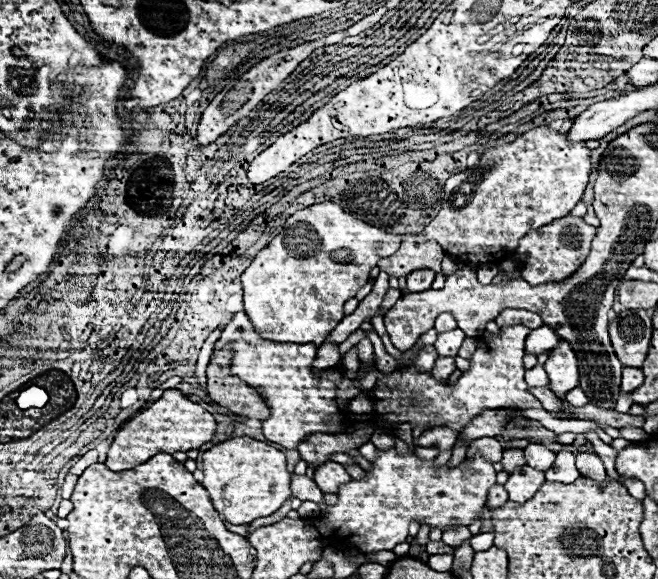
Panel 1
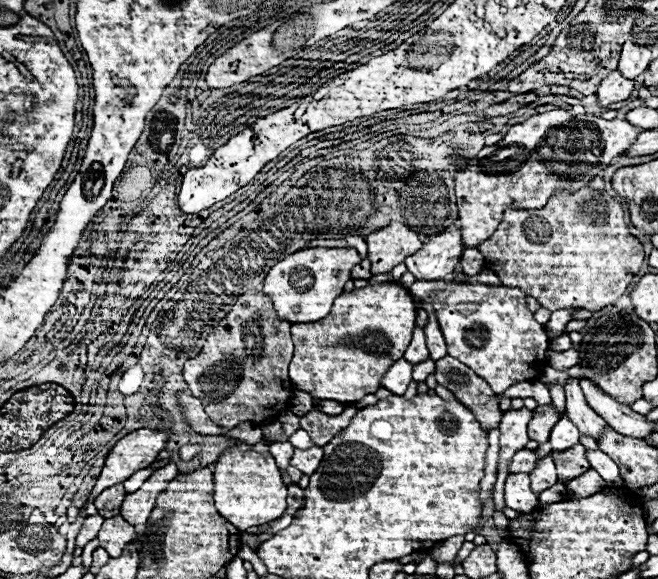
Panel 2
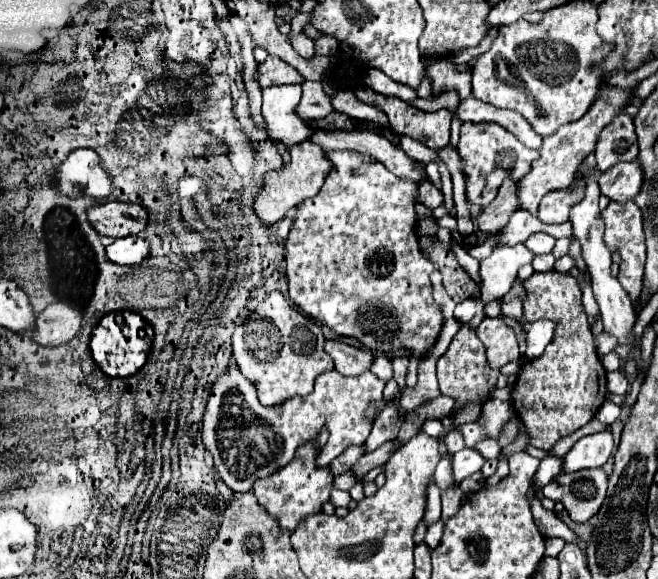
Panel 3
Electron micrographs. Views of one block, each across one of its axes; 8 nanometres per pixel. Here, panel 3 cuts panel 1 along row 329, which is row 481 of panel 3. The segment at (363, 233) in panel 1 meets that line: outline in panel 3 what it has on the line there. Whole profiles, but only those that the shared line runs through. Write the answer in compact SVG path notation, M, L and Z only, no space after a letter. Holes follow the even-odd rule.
M322 428L322 432L318 432L318 436L314 440L308 440L306 444L300 444L296 448L294 458L286 466L282 466L280 470L276 470L274 474L270 474L266 478L256 480L254 486L252 486L258 504L264 506L268 516L278 520L278 524L282 528L286 528L288 532L294 532L296 526L306 516L322 512L322 506L330 500L334 474L332 474L330 466L318 466L316 464L318 454L322 452L324 444L328 442L328 436L330 436L330 432L326 428Z

